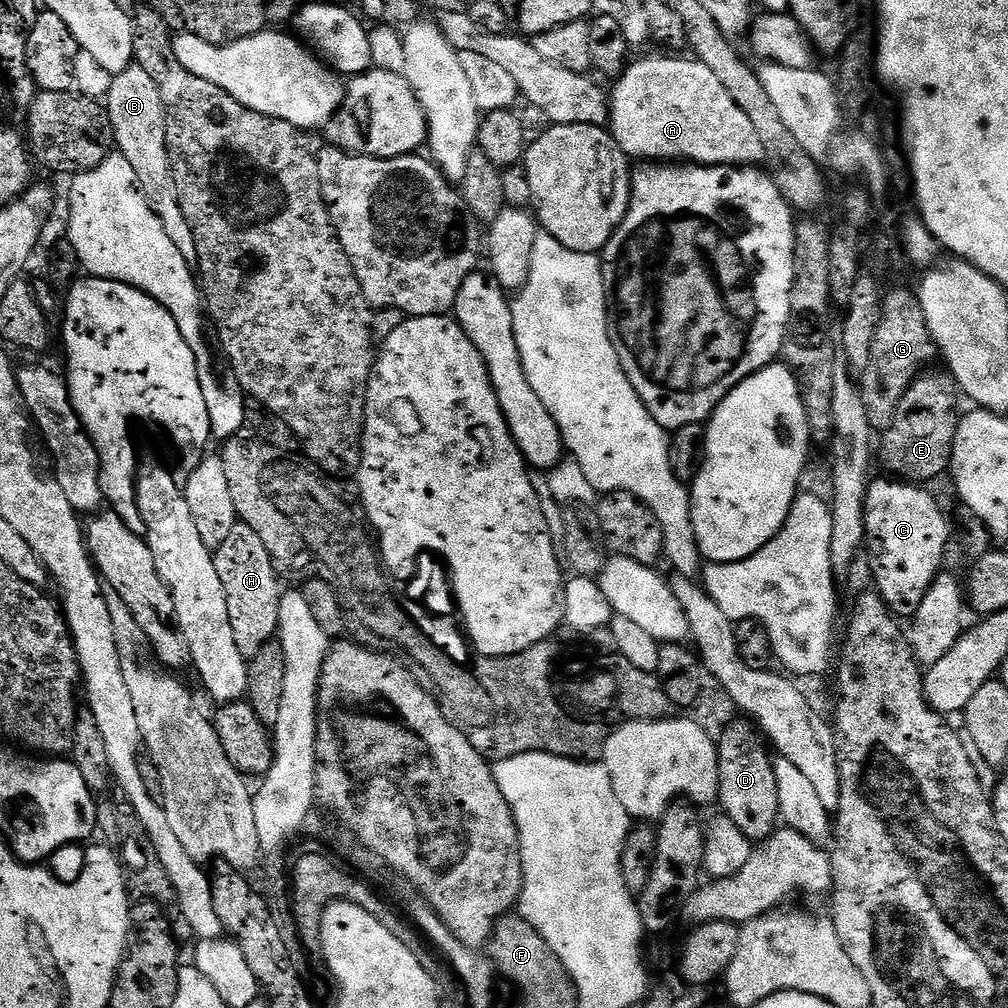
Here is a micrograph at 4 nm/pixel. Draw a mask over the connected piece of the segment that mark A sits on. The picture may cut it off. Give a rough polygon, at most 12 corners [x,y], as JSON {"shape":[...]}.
{"shape":[[636,60],[610,88],[629,158],[756,166],[710,66]]}

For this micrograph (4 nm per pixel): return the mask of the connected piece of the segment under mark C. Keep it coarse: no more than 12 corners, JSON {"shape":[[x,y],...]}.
{"shape":[[873,479],[864,503],[875,591],[916,615],[950,520],[927,487]]}

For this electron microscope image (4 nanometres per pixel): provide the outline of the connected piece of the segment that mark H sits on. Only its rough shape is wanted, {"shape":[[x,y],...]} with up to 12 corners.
{"shape":[[239,522],[212,561],[234,646],[250,658],[277,635],[281,577]]}

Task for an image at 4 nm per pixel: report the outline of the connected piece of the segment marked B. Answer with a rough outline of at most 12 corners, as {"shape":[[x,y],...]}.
{"shape":[[135,62],[106,97],[118,154],[170,242],[198,262],[158,82]]}

